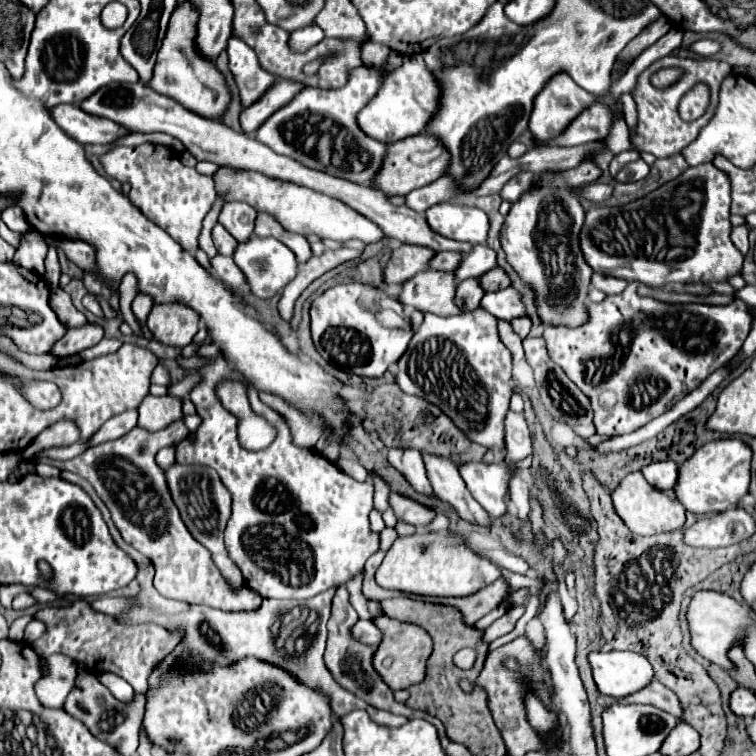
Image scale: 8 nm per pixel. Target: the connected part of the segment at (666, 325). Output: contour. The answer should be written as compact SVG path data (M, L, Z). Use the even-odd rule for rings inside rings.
M628 282L626 290L616 296L606 296L600 304L590 302L590 320L578 328L554 328L546 326L544 340L548 346L550 360L566 372L566 376L590 398L594 410L596 434L600 436L622 436L630 434L668 408L682 400L688 392L698 388L716 368L732 360L742 348L750 332L750 310L742 300L733 300L728 306L706 306L706 304L664 304L654 298L642 298L636 294L636 282ZM654 378L654 396L642 392L642 398L650 398L650 404L640 408L632 406L632 390L642 380L644 384Z

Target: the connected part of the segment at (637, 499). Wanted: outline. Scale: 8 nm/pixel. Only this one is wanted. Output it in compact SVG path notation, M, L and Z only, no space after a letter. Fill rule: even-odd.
M632 472L628 474L620 486L612 492L612 504L616 514L622 518L626 528L638 536L652 536L668 530L678 530L686 522L686 510L684 506L676 500L672 490L654 490L644 478L642 472Z

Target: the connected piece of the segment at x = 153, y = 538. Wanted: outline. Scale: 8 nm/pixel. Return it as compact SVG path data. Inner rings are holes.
M182 420L158 432L148 432L136 426L120 440L110 440L94 448L88 448L84 454L72 460L66 462L50 460L50 458L40 458L40 460L60 470L70 470L74 474L80 474L84 480L88 480L94 486L96 494L108 506L112 520L120 530L122 538L132 548L136 548L138 552L142 552L146 558L152 560L156 568L154 586L160 594L172 600L204 604L223 611L254 610L260 606L262 597L256 592L250 592L250 588L246 585L239 590L232 590L224 582L224 578L220 576L220 572L216 570L210 558L210 552L202 548L184 526L178 508L170 498L164 472L154 462L154 456L160 448L174 446L176 442L184 440L188 434L190 432Z

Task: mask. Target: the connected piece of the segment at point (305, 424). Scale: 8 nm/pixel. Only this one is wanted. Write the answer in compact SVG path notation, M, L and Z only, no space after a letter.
M262 392L260 400L286 418L290 434L296 440L294 446L298 446L298 448L314 448L314 444L320 438L320 430L316 426L310 426L310 418L306 418L306 414L298 414L298 410L294 410L292 406L288 406L286 402L282 402L282 398L278 398L274 394Z

